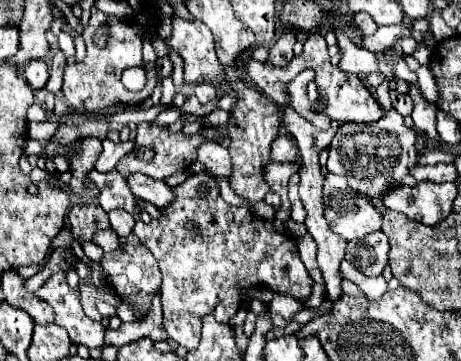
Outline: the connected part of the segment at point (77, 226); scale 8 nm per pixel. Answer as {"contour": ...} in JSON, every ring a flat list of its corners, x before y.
{"contour":[[95,203,73,205,67,217,69,217,69,223,71,223,73,237,79,239,81,243,91,241,93,233,97,233,99,229,109,229,111,227,107,213]]}

